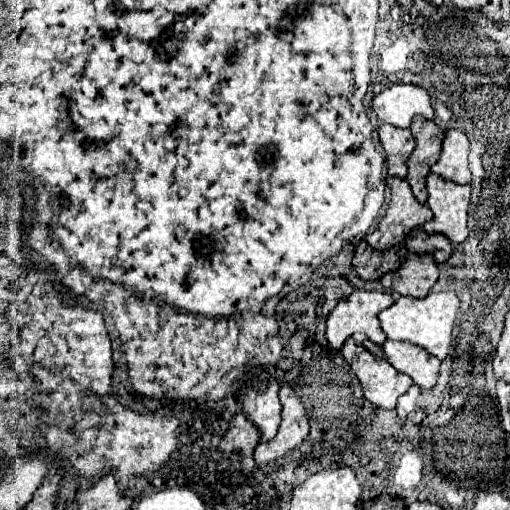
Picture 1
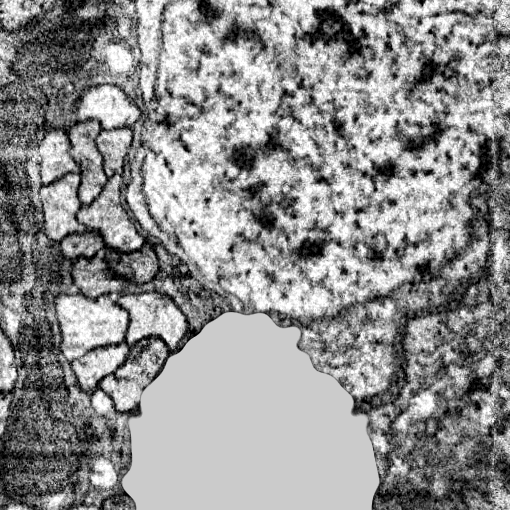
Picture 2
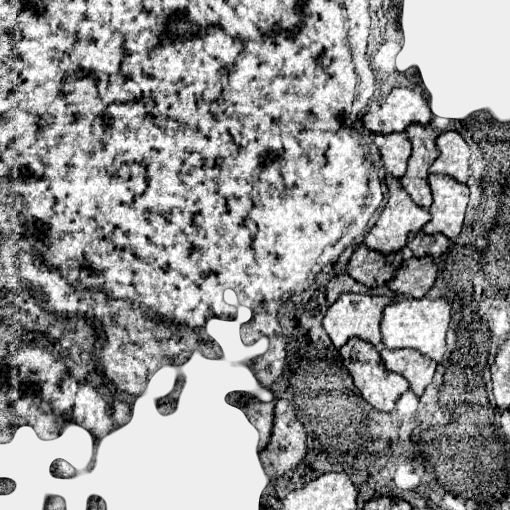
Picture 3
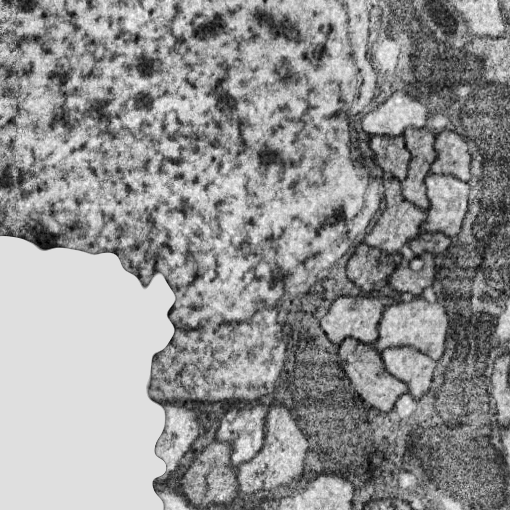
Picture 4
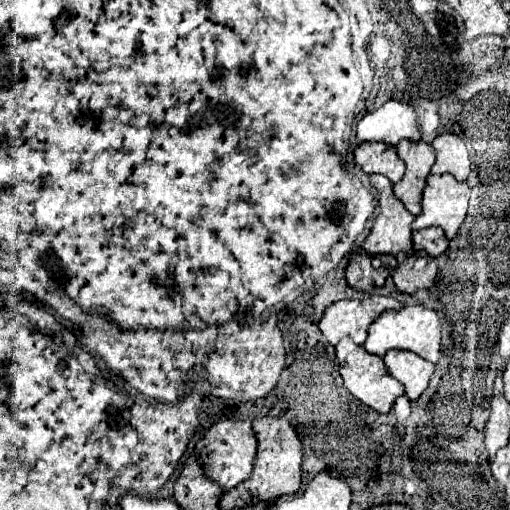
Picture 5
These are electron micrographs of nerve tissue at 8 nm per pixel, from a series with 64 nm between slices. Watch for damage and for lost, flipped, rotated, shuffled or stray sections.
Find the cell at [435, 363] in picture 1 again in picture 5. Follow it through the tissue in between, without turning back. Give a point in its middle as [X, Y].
[412, 370]

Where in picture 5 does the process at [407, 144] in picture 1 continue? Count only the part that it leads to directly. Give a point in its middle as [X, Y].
[374, 157]

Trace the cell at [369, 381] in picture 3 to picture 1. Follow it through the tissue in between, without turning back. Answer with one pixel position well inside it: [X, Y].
[382, 385]

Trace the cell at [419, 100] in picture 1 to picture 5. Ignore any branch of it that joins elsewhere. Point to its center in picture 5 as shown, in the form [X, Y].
[394, 121]

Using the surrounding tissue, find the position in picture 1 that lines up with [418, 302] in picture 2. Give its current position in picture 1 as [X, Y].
[91, 302]

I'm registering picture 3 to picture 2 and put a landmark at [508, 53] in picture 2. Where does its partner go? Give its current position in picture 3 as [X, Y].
[1, 53]

